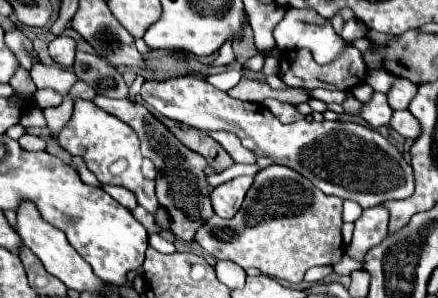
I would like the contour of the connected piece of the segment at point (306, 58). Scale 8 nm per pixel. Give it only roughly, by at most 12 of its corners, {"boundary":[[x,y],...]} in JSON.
{"boundary":[[355,47],[329,65],[309,49],[279,57],[279,79],[289,87],[349,91],[367,75]]}

